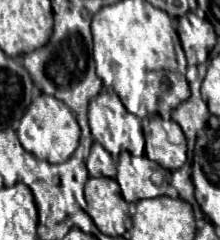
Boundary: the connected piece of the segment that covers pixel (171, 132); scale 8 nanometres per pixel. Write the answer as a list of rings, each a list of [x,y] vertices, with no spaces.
[[[152,117],[144,127],[146,155],[166,171],[174,171],[186,163],[186,139],[174,121]]]

